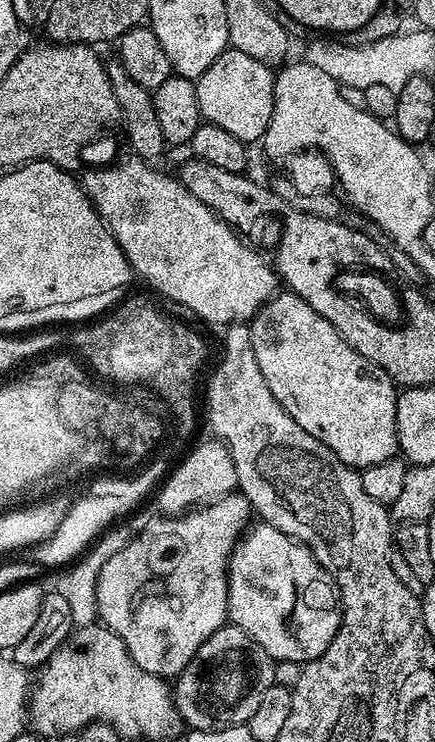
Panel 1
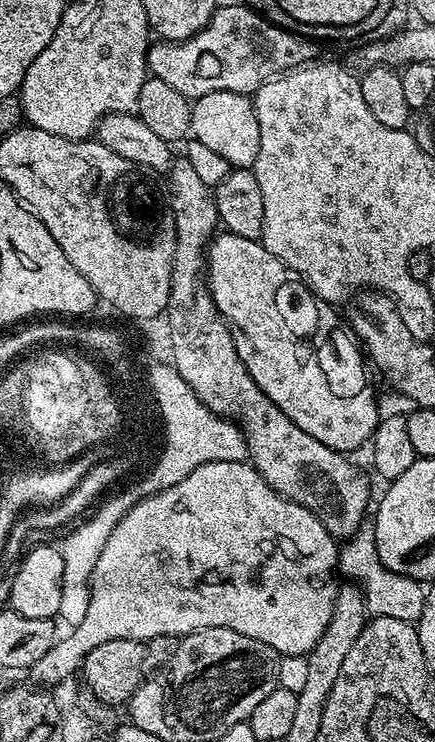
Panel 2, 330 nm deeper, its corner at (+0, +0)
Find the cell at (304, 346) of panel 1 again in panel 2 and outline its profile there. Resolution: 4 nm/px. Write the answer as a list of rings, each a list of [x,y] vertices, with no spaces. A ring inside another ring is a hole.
[[[221,231],[212,237],[206,257],[206,279],[214,306],[232,331],[238,358],[242,358],[250,378],[254,378],[266,398],[270,398],[290,422],[336,452],[352,454],[371,441],[382,412],[376,409],[376,396],[368,385],[365,357],[358,344],[356,349],[355,342],[340,329],[333,305],[318,299],[296,272],[274,258],[259,240],[247,240],[232,232]]]

